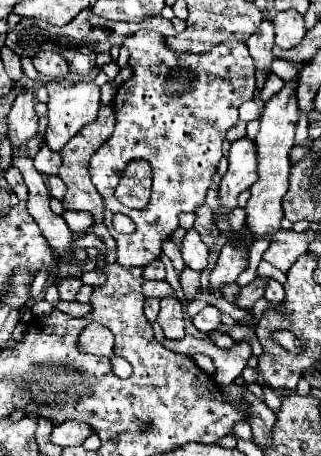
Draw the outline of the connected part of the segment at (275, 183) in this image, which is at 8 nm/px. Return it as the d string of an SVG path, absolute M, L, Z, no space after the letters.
M295 81L285 83L283 91L273 95L263 109L261 115L261 129L255 137L257 143L257 155L259 155L259 181L249 189L251 197L247 201L247 219L245 219L245 227L249 229L249 233L253 237L263 237L263 235L273 235L277 231L281 231L281 219L283 219L283 197L287 193L289 187L289 149L293 147L293 137L295 137L295 123L297 123L297 99L295 99Z

